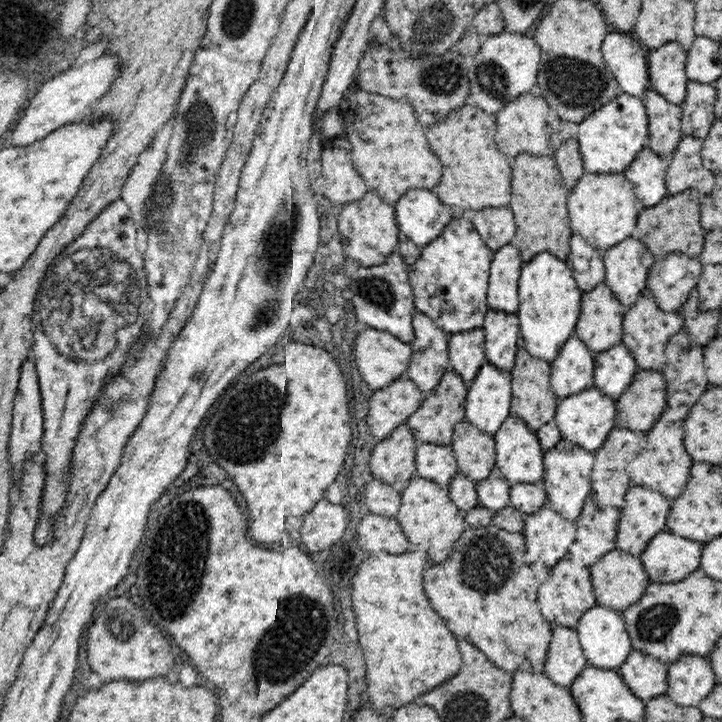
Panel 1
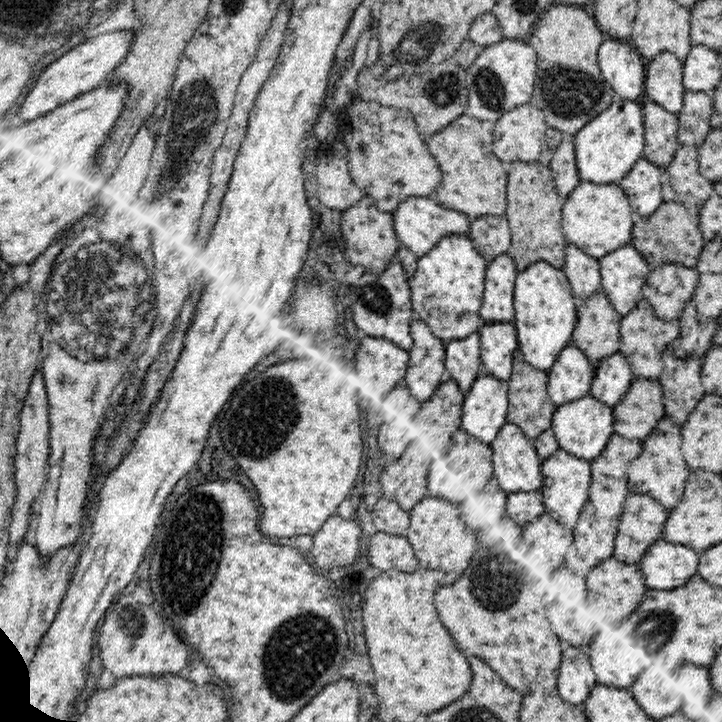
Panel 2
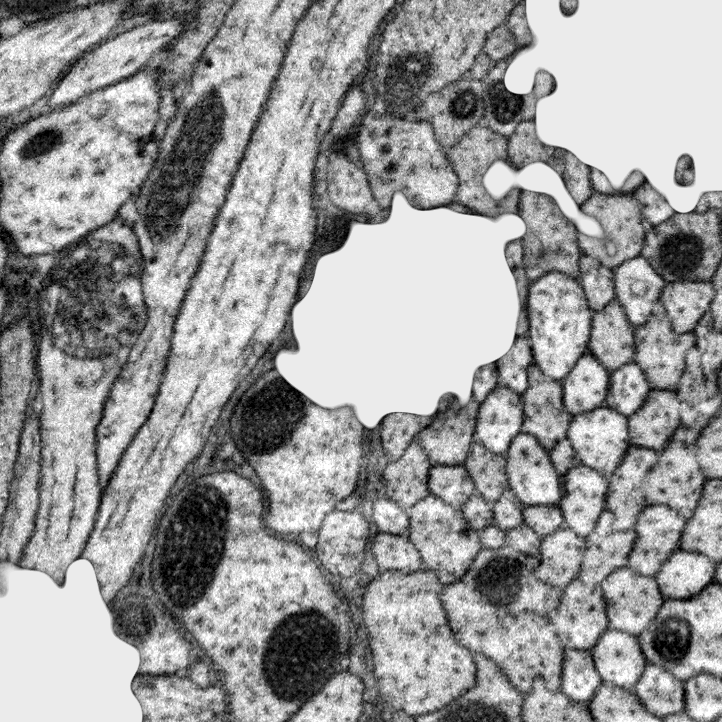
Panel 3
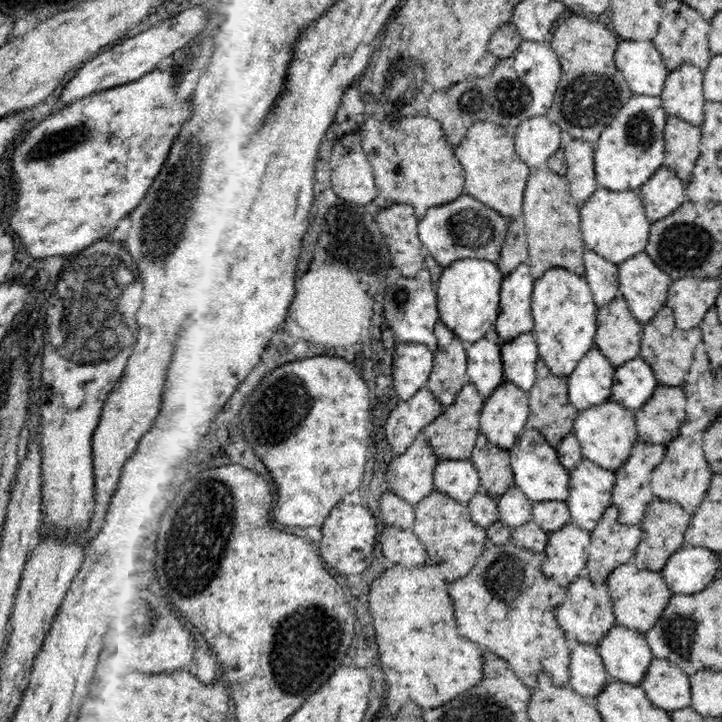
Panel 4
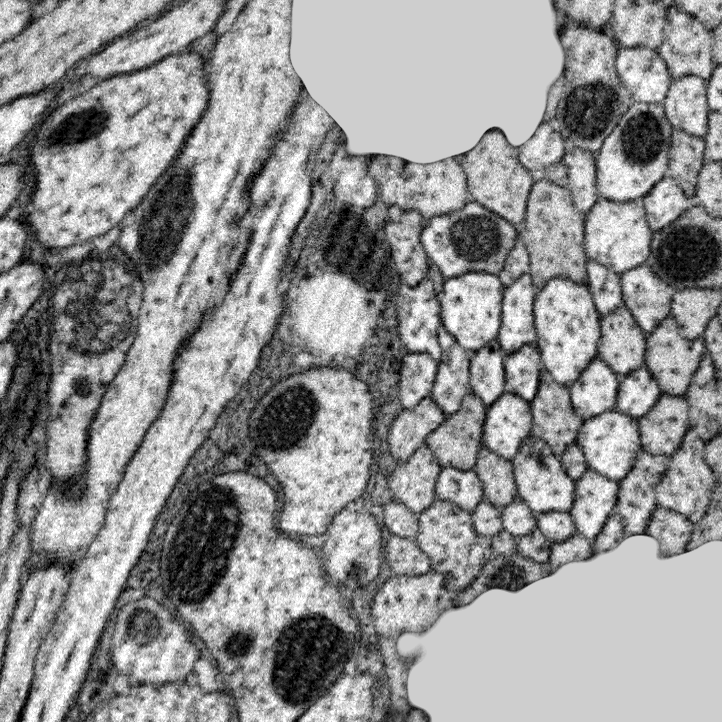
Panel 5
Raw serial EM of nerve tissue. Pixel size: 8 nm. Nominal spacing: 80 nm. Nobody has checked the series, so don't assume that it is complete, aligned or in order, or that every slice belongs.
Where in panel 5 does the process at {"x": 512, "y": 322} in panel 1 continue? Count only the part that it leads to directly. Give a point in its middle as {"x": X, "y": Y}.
{"x": 524, "y": 370}

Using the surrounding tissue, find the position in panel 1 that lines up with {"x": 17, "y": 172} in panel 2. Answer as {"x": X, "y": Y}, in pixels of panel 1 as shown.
{"x": 9, "y": 178}

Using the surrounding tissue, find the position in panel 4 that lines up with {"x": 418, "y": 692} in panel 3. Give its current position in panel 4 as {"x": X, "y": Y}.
{"x": 419, "y": 685}

